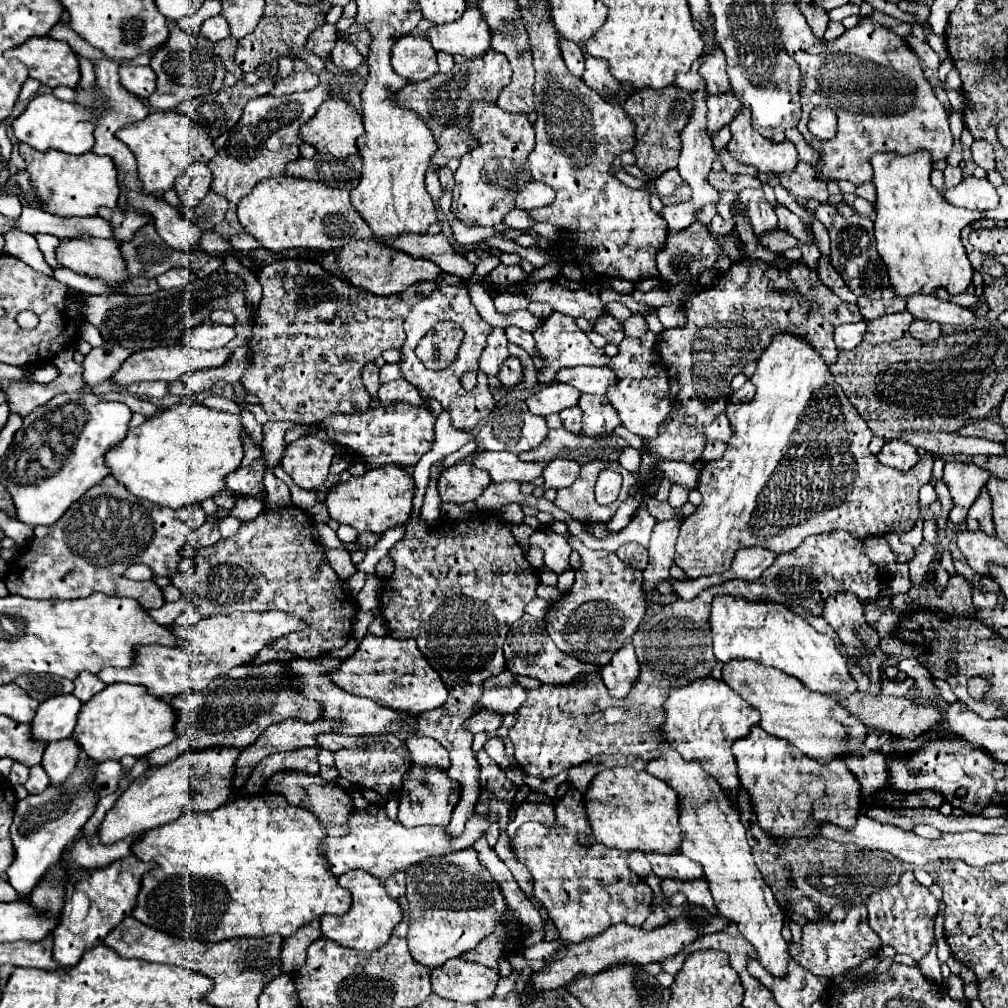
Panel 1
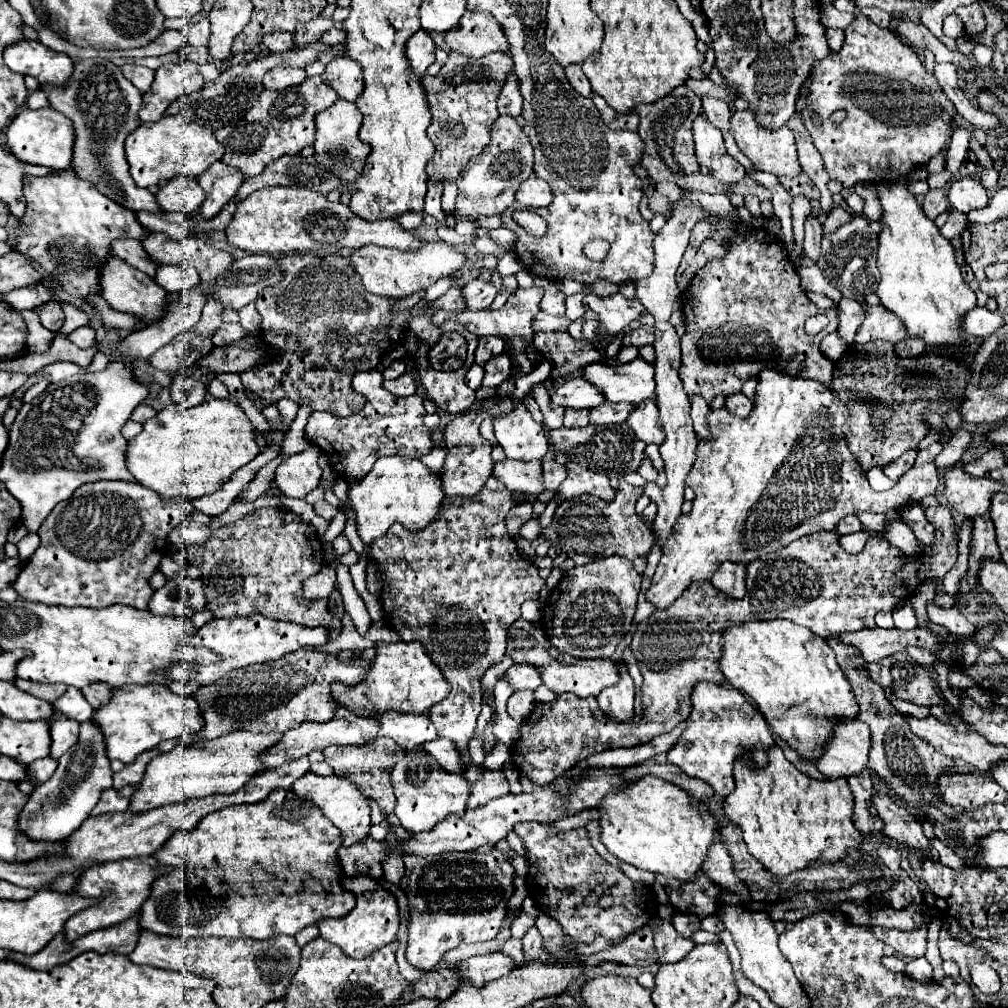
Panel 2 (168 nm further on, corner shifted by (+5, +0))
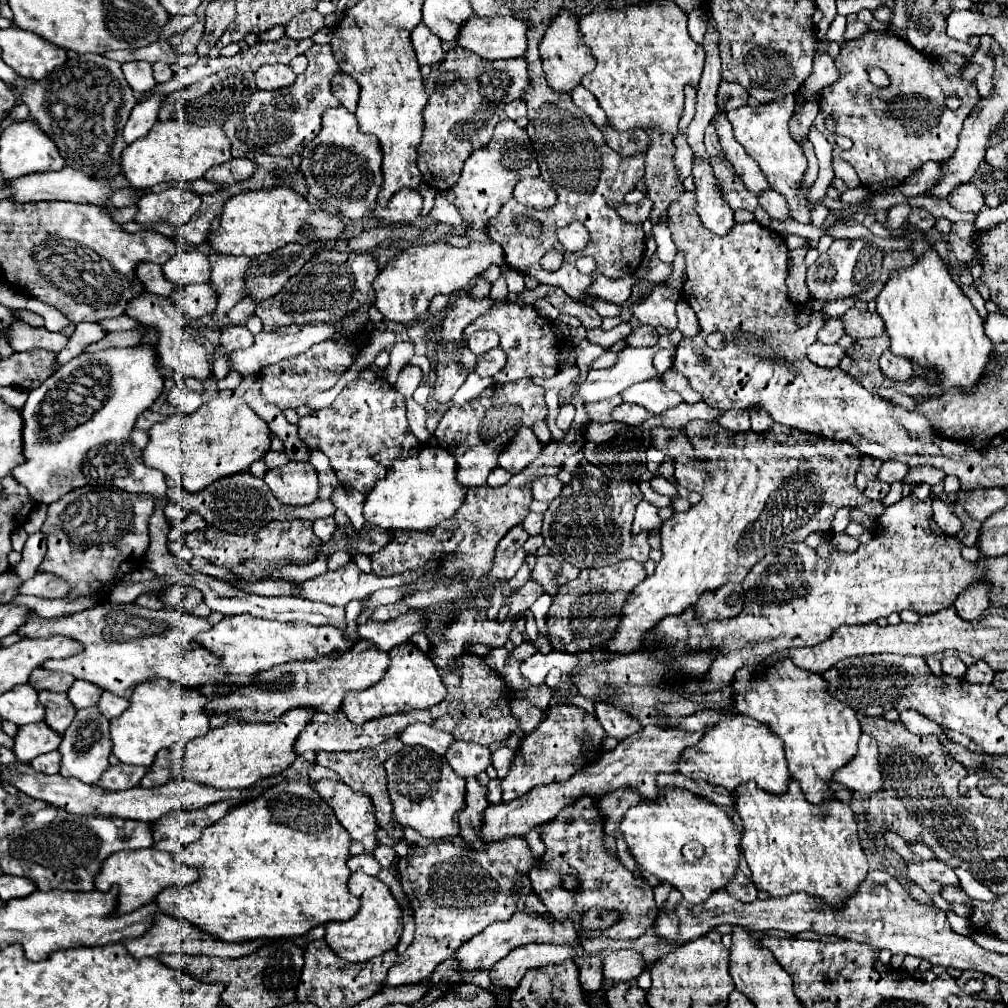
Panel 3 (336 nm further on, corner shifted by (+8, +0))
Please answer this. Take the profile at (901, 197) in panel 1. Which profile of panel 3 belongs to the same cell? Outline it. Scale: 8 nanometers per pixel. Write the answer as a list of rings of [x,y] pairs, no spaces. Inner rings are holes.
[[[912,232],[906,238],[912,240],[912,252],[920,256],[918,264],[914,264],[910,270],[898,270],[894,276],[886,282],[884,290],[876,298],[878,314],[884,322],[884,328],[890,336],[890,352],[896,356],[910,358],[920,368],[932,368],[938,376],[938,384],[942,388],[960,388],[964,392],[972,392],[972,388],[978,386],[978,382],[984,376],[984,370],[992,358],[992,342],[984,334],[982,318],[978,316],[976,308],[964,296],[964,292],[958,288],[958,284],[952,280],[948,268],[940,260],[938,252],[930,248],[930,244],[924,240],[922,232]]]

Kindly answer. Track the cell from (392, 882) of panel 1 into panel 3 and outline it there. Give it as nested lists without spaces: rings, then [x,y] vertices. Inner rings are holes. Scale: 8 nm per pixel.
[[[390,738],[374,748],[364,748],[364,750],[356,750],[356,752],[318,752],[316,762],[322,766],[332,768],[344,784],[348,784],[354,790],[360,790],[364,794],[368,794],[372,798],[372,804],[376,808],[376,818],[380,828],[384,828],[388,834],[392,836],[402,836],[402,830],[398,826],[390,824],[390,816],[392,816],[392,804],[388,798],[388,790],[386,790],[386,772],[384,772],[384,762],[386,758],[390,758],[394,752],[398,752],[402,748],[402,740],[400,738]]]

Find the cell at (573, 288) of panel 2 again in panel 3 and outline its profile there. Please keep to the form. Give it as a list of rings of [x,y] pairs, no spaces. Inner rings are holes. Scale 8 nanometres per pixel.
[[[598,276],[596,282],[592,284],[590,292],[598,298],[604,298],[606,302],[624,304],[632,296],[632,288],[634,288],[636,280],[638,280],[636,276],[626,276],[626,278],[620,278],[620,280]]]

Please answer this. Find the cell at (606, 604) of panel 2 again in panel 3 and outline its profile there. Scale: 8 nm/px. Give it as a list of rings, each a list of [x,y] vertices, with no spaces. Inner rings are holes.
[[[622,560],[614,566],[582,570],[576,580],[562,586],[550,606],[546,624],[552,646],[568,654],[582,654],[586,650],[602,648],[618,628],[620,612],[630,590],[644,578],[644,564],[634,560]]]

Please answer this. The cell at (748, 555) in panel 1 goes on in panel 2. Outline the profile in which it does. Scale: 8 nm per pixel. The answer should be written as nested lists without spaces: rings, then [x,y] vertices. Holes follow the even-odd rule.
[[[723,562],[723,566],[711,578],[713,586],[723,590],[729,598],[743,598],[745,596],[745,570],[747,564]]]

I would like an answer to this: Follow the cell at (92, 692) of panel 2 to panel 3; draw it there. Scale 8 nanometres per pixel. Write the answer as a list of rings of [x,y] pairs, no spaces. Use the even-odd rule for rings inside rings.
[[[104,692],[102,698],[100,698],[100,702],[98,702],[98,708],[100,708],[100,712],[108,720],[114,720],[114,718],[118,718],[128,708],[128,700],[118,698],[118,696],[110,694],[110,692]]]

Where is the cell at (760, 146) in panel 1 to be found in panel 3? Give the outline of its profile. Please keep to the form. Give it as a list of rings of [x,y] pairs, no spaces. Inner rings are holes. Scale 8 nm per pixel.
[[[778,98],[778,102],[768,102],[760,108],[742,106],[742,108],[726,112],[728,122],[734,128],[734,138],[744,146],[746,154],[750,154],[750,158],[758,162],[770,186],[786,198],[792,218],[802,224],[810,224],[810,210],[806,206],[808,200],[804,198],[804,192],[802,192],[802,178],[808,168],[808,162],[806,162],[806,156],[802,154],[800,144],[788,132],[788,122],[792,114],[794,114],[794,98]]]

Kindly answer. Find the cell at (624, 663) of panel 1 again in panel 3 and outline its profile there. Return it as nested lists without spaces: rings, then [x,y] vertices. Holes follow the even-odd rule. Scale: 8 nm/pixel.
[[[608,702],[596,704],[596,718],[602,724],[604,732],[616,740],[628,738],[630,734],[634,734],[642,728],[642,724],[636,718],[632,718],[630,714],[626,714],[624,710],[620,710]]]

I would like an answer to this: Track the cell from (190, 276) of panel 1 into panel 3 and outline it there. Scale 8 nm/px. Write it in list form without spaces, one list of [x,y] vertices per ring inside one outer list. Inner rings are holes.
[[[180,248],[180,252],[162,266],[168,280],[178,282],[182,286],[208,282],[210,280],[210,262],[208,256],[198,250]]]

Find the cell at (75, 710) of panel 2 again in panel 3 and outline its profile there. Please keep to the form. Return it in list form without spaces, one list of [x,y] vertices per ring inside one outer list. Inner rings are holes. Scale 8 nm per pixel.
[[[76,680],[72,684],[72,688],[68,690],[68,698],[70,702],[74,704],[74,708],[88,708],[88,706],[94,706],[98,702],[98,698],[102,696],[102,688],[100,686],[94,686],[92,682],[82,682],[82,680]]]

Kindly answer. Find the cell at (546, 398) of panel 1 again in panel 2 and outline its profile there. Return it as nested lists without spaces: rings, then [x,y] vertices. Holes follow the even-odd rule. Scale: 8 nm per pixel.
[[[567,378],[553,388],[551,402],[563,408],[593,408],[603,404],[605,398],[583,378]]]

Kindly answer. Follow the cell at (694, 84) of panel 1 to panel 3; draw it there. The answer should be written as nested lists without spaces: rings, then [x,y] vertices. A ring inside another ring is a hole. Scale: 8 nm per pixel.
[[[722,82],[720,88],[718,88],[718,100],[716,100],[716,104],[724,112],[728,112],[728,110],[744,106],[748,96],[750,94],[746,94],[746,88],[738,86],[736,82]]]

